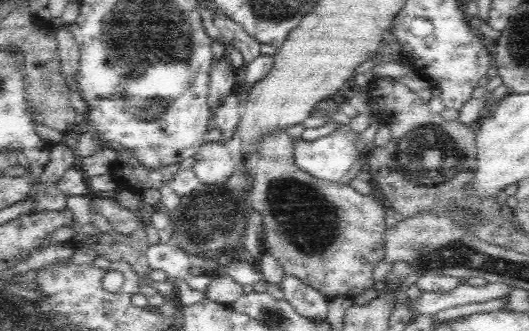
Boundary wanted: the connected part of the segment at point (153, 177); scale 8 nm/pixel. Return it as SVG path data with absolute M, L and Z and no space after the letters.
M128 150L116 152L117 158L111 163L109 174L115 178L118 190L142 193L147 189L160 189L162 185L170 183L179 171L178 164L149 171Z

